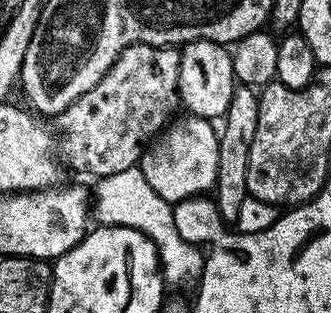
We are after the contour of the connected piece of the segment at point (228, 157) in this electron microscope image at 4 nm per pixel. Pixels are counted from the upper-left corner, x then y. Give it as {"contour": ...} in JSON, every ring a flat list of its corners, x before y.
{"contour":[[236,83,233,98,229,98,229,110,221,118,218,129,217,178,213,189,213,199,224,222,233,222,248,196,249,149,253,146,253,134,257,134,257,114,259,113,259,92,254,87]]}

